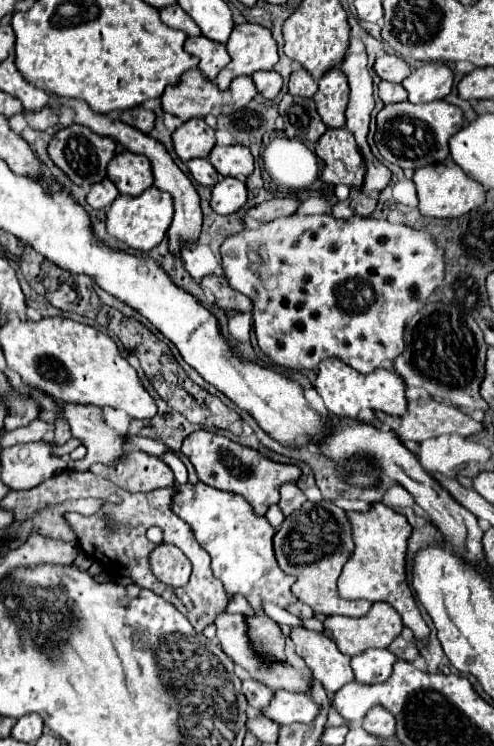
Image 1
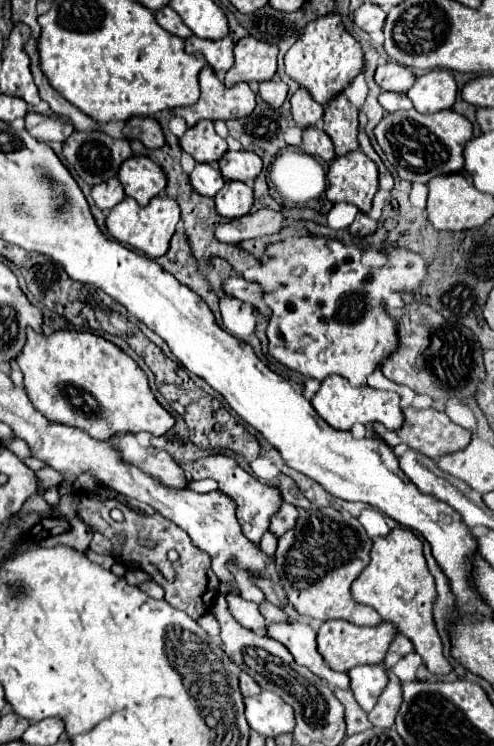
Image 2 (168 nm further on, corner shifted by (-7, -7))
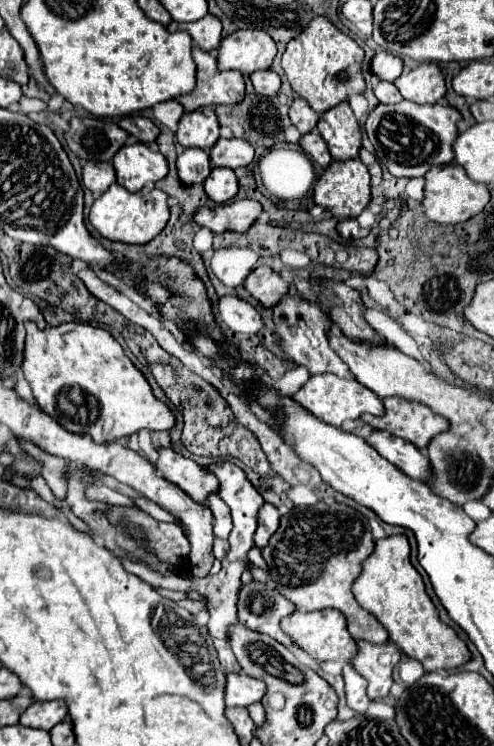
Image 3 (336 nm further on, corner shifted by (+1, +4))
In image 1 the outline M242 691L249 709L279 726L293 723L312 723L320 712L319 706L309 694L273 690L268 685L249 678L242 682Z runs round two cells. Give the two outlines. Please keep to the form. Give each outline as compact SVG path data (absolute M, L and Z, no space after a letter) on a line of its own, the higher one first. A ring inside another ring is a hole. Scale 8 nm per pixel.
M253 678L245 679L242 682L242 691L248 701L249 709L253 710L255 707L255 712L269 705L274 695L274 690L271 687Z
M274 690L272 701L264 709L256 711L256 715L262 715L267 720L283 726L293 723L312 723L319 712L319 706L309 694Z

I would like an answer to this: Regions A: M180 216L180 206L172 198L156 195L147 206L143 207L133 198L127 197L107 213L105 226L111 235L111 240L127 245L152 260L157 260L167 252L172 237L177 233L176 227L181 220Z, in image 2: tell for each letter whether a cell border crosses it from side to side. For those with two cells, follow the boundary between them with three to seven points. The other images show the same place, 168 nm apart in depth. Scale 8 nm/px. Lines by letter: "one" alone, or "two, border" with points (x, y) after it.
A: one

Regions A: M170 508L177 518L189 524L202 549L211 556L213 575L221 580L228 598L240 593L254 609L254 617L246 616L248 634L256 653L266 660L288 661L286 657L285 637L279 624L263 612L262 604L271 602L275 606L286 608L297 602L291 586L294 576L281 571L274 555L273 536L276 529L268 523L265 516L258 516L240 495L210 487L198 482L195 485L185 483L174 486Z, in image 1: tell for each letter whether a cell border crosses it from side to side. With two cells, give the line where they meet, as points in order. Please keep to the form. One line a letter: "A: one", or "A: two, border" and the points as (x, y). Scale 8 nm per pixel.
A: one

